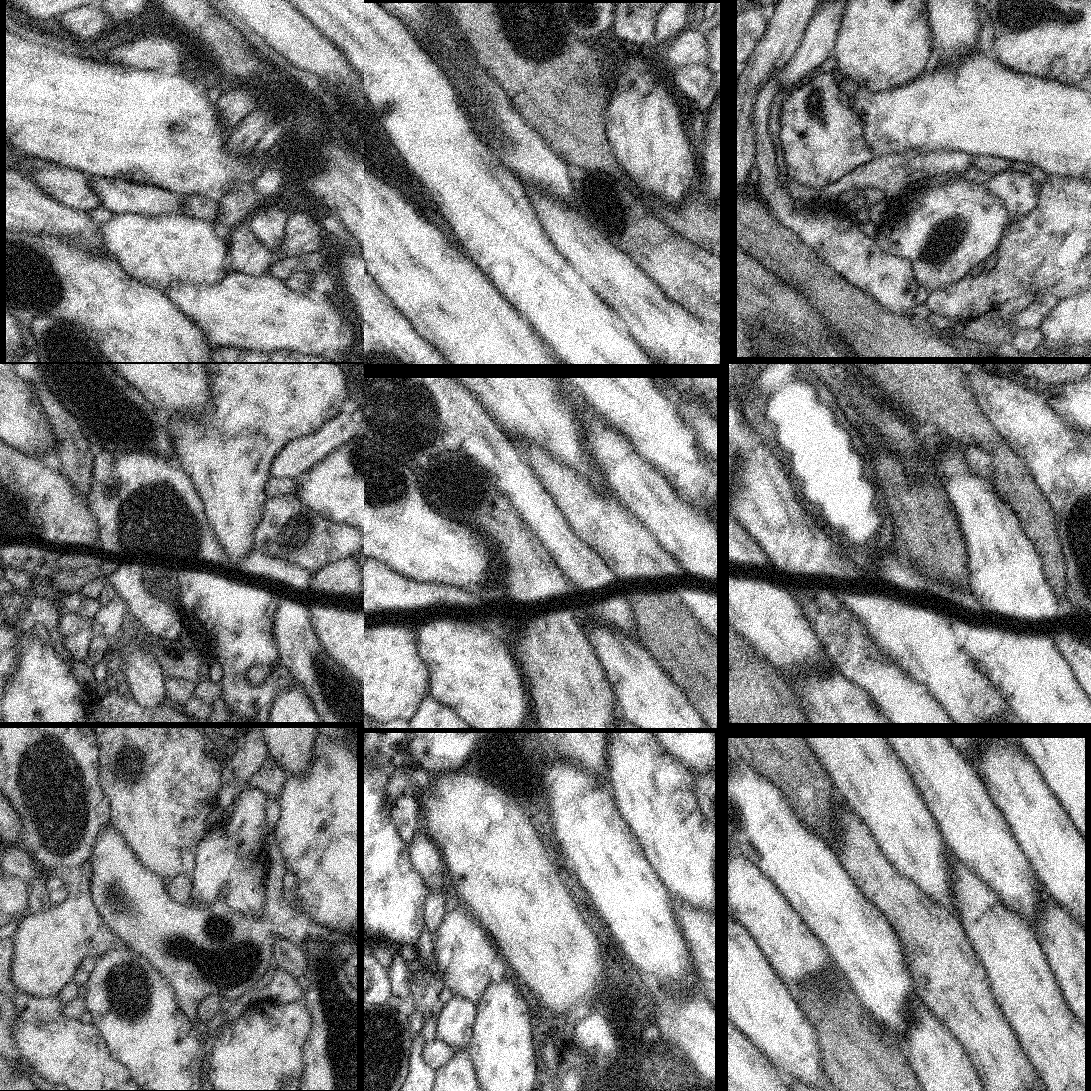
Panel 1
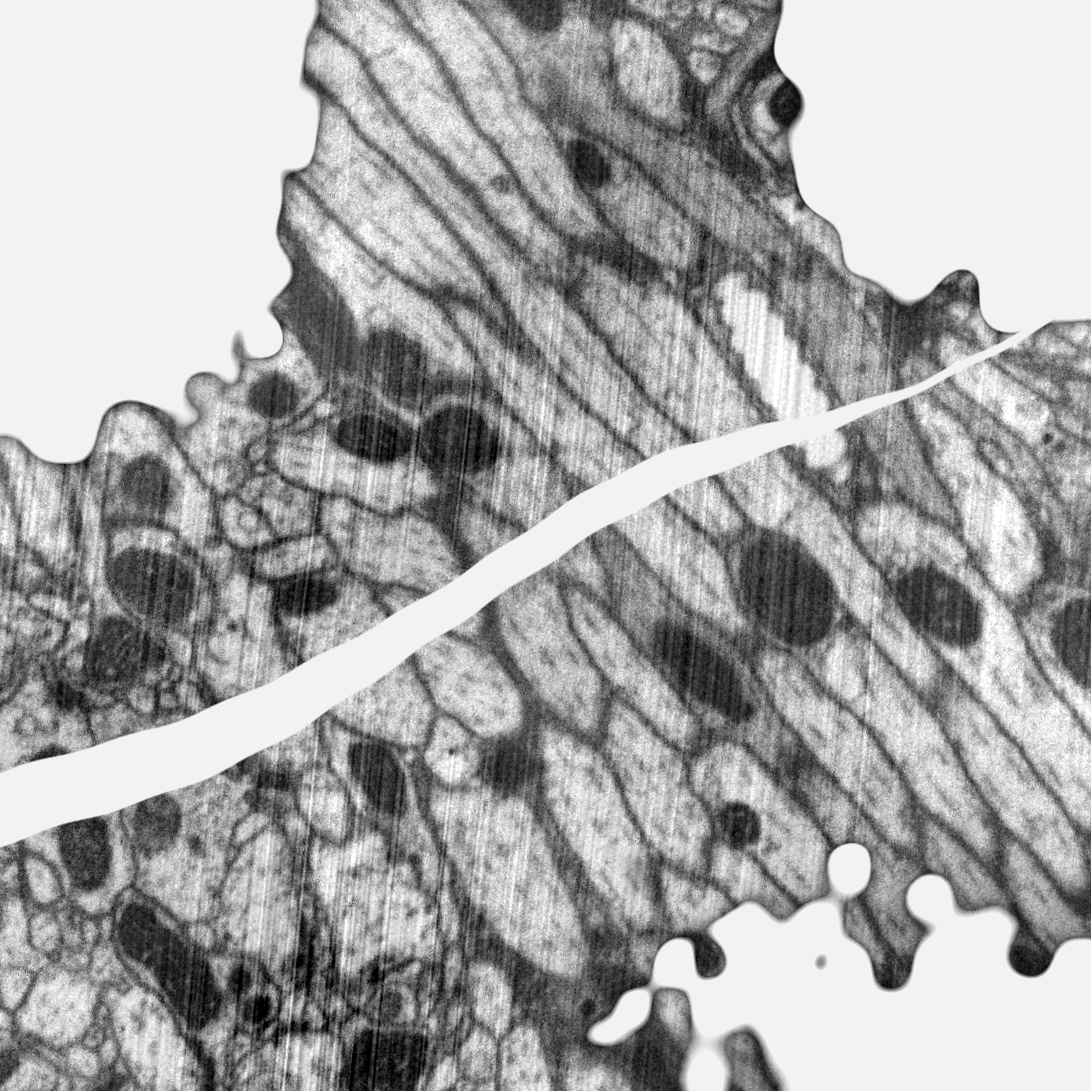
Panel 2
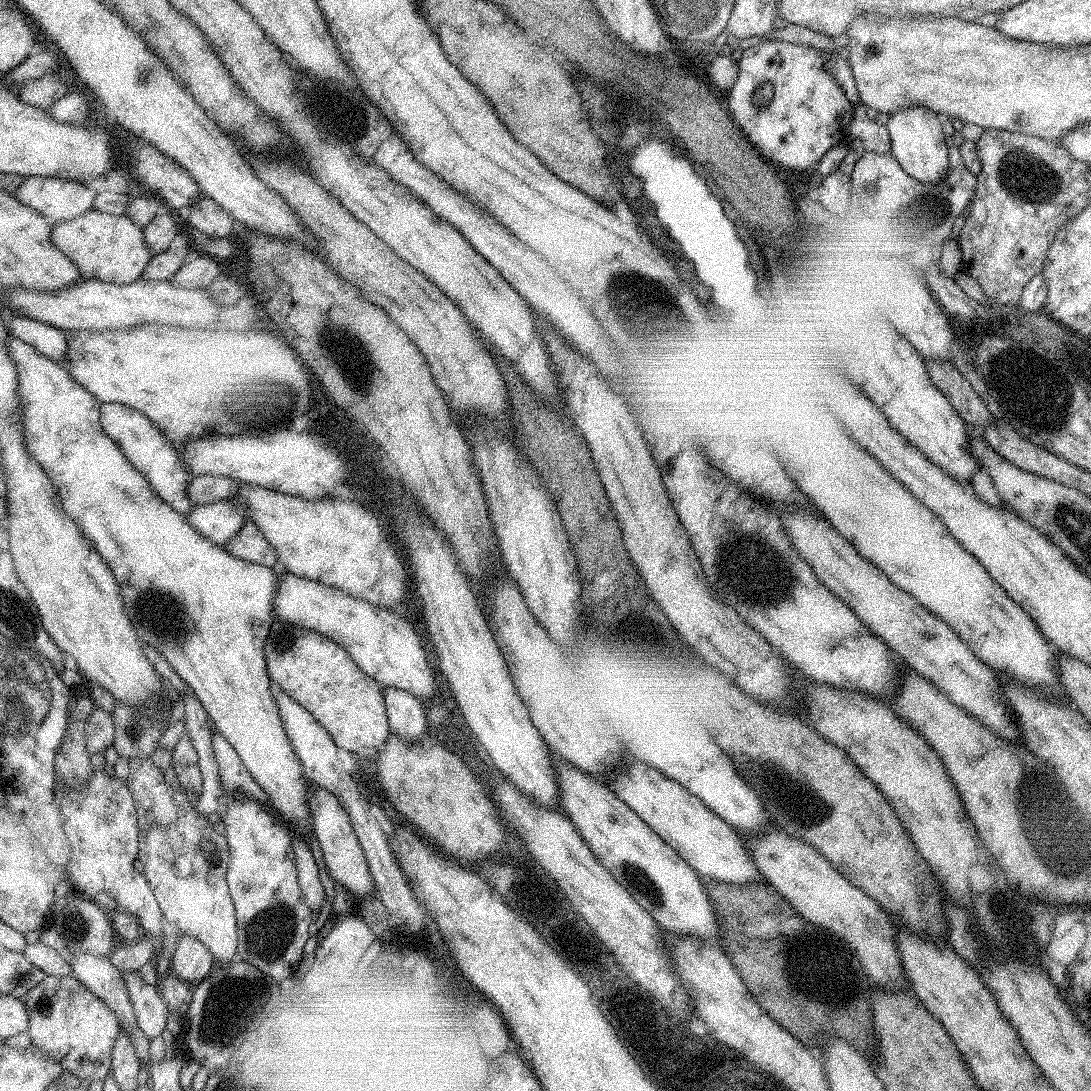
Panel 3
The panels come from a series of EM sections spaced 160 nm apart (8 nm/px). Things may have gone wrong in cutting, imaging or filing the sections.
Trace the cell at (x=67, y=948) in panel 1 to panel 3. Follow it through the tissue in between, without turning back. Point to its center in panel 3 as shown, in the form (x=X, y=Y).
(x=69, y=1020)

